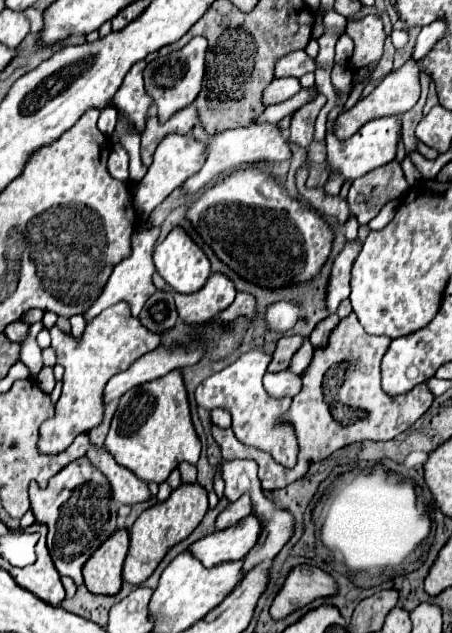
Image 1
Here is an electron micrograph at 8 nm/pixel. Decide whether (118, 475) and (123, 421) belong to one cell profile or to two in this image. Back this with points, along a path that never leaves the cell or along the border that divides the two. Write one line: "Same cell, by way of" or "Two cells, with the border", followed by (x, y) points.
Two cells, with the border (104, 448), (114, 457), (114, 460), (120, 466), (125, 466), (128, 470), (130, 470), (130, 472), (133, 472), (138, 478), (141, 478), (148, 485)

